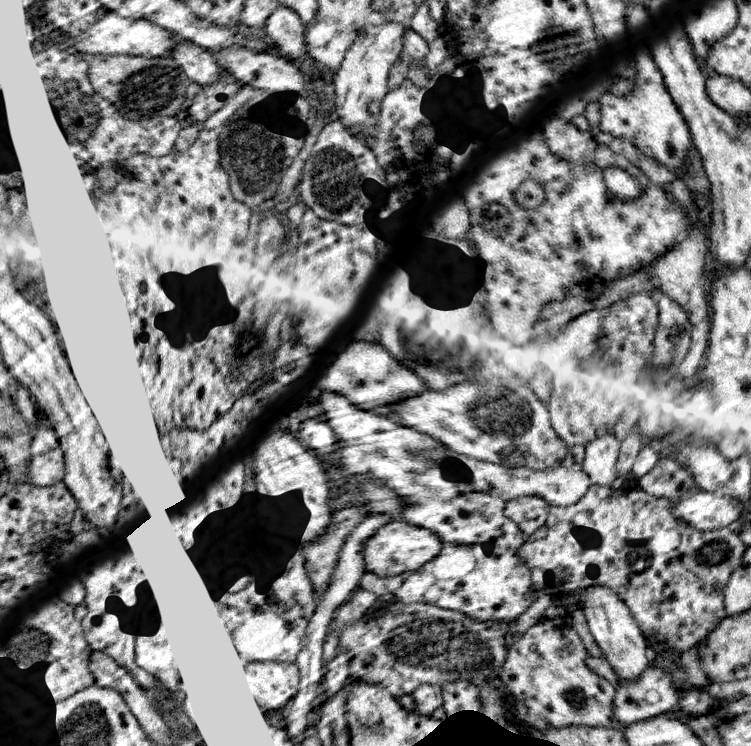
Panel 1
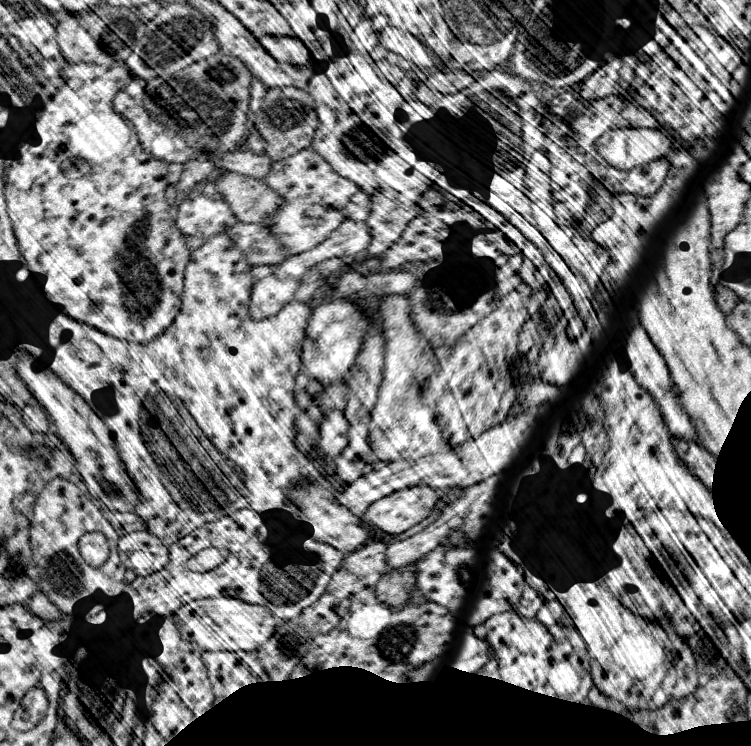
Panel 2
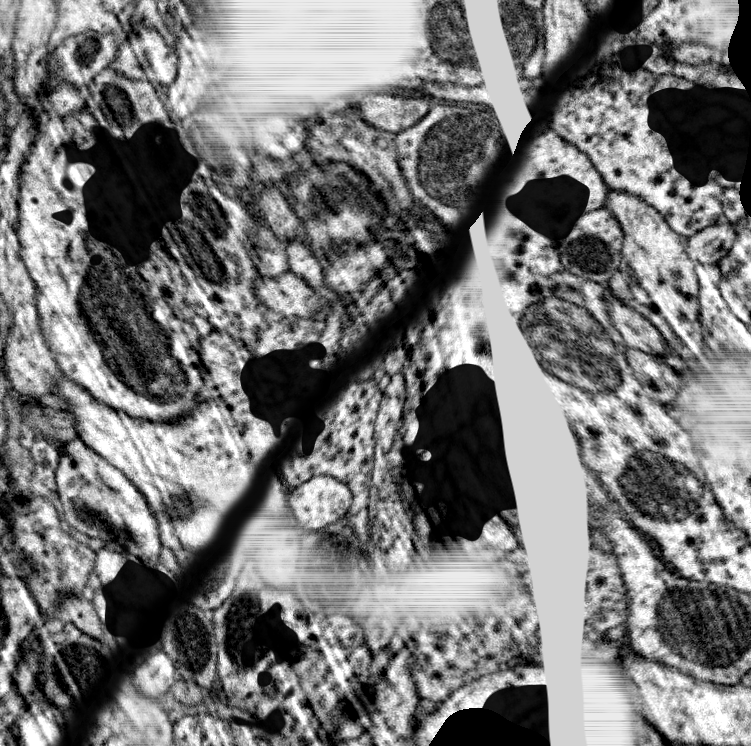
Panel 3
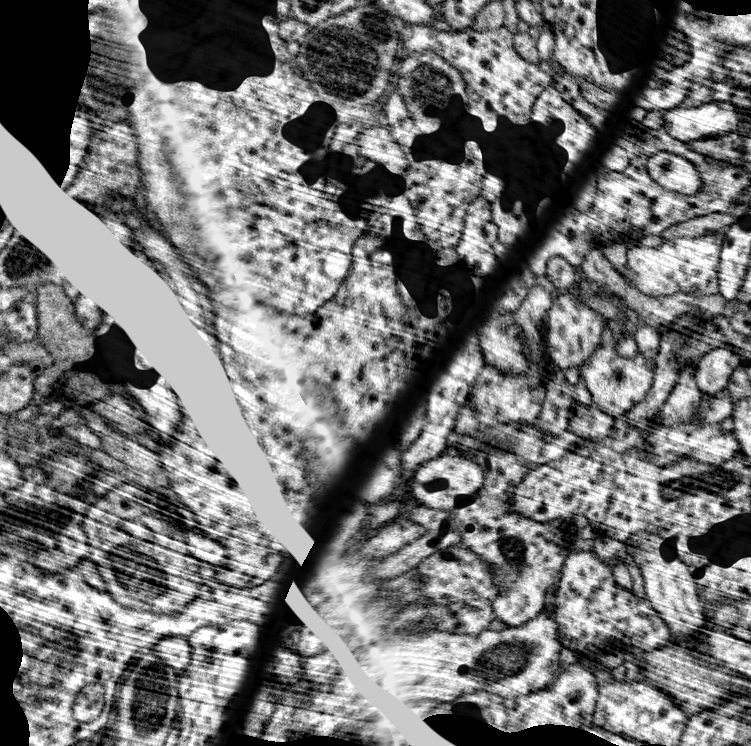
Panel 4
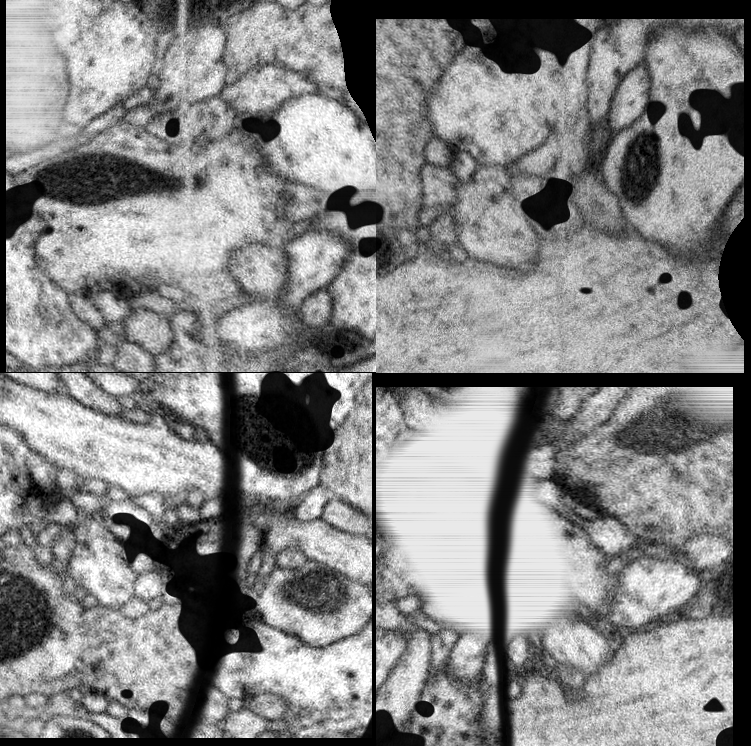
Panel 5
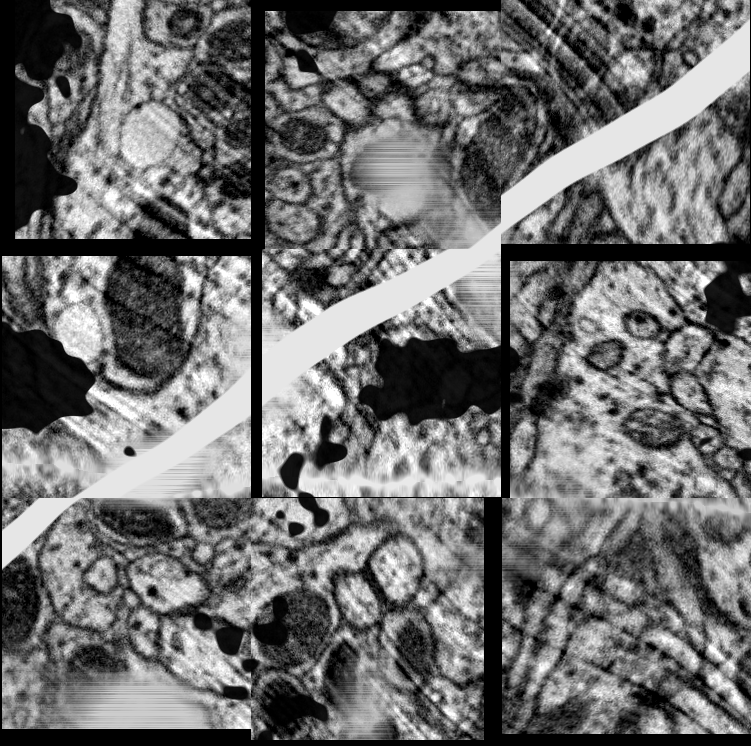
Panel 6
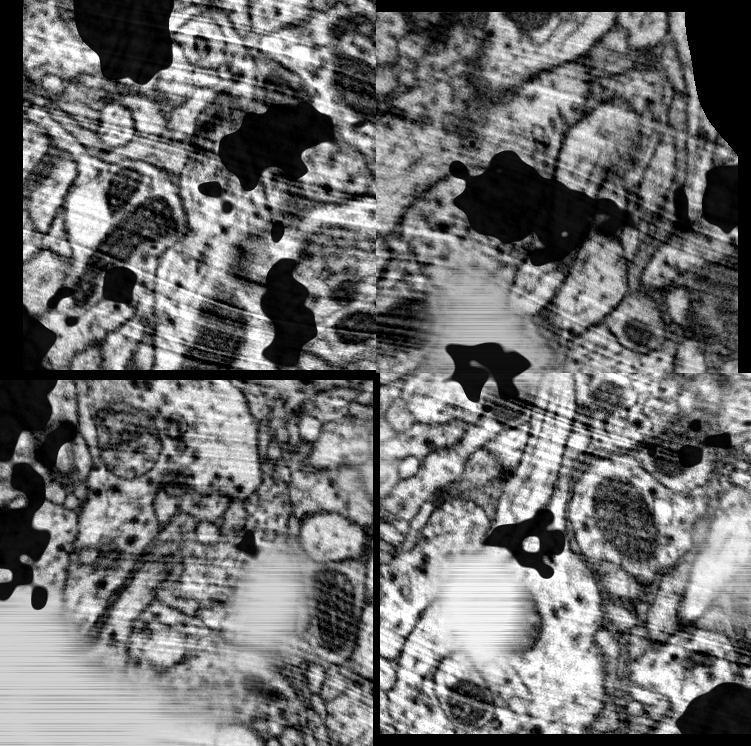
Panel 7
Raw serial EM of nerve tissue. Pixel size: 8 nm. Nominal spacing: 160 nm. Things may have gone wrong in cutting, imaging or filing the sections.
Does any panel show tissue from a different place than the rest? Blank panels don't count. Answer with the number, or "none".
5

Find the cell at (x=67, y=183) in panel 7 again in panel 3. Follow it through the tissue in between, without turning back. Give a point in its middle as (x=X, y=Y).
(x=303, y=261)

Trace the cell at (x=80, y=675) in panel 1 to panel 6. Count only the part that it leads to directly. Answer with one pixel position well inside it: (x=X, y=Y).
(x=70, y=547)

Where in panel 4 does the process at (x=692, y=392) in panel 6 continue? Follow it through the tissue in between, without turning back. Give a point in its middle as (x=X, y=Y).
(x=743, y=237)

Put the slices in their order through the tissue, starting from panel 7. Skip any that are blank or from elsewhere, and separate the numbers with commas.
7, 3, 6, 2, 4, 1

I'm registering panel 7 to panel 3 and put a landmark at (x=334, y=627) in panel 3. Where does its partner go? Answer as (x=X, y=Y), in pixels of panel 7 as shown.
(x=338, y=672)

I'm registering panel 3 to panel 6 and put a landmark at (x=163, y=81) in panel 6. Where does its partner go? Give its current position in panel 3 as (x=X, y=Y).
(x=74, y=111)

